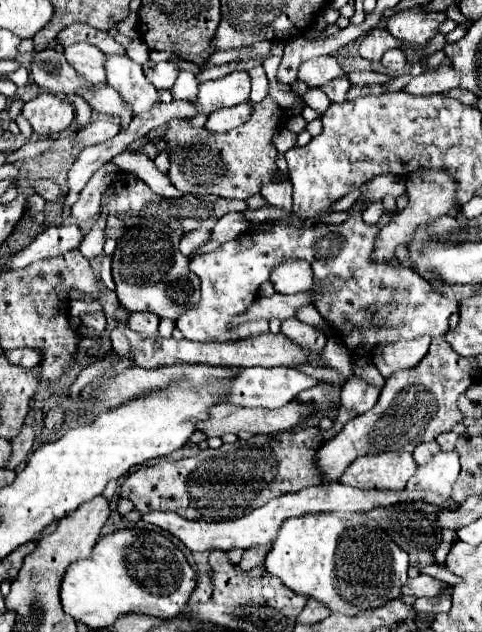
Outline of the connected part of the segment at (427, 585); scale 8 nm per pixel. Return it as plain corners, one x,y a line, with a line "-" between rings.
420,574
418,578
408,580
406,586
402,586
402,594
408,594
408,596
438,596
446,588
450,590
452,586
438,582
430,576
426,576
426,574

